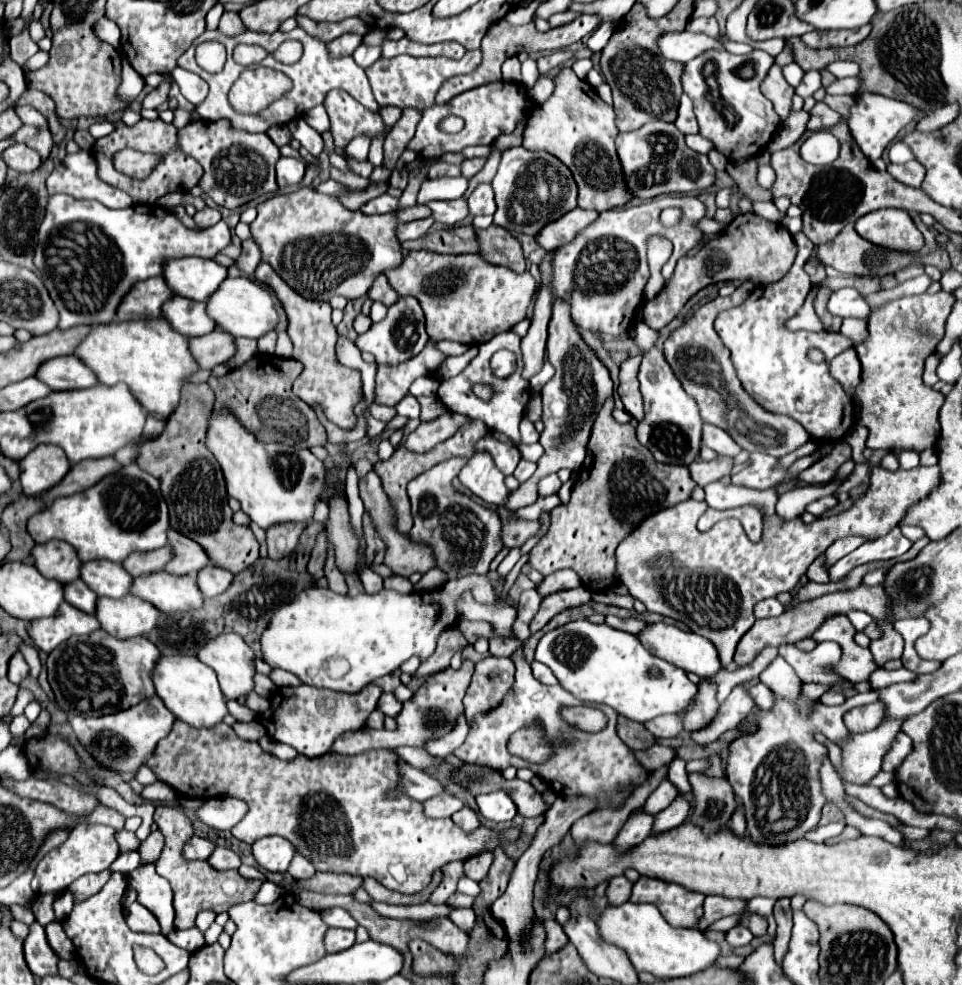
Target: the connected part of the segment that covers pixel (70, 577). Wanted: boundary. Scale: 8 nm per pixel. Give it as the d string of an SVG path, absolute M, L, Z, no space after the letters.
M51 540L49 544L37 544L31 554L35 558L37 570L45 578L53 578L61 584L81 578L83 562L79 560L77 550L73 550L73 546L67 542Z

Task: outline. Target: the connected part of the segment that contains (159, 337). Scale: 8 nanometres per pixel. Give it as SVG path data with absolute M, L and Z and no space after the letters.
M165 318L93 326L75 356L79 356L97 374L101 384L113 386L117 382L125 382L147 412L155 412L165 418L169 418L169 414L179 406L181 390L189 382L187 378L201 370L189 350L189 338L173 330Z

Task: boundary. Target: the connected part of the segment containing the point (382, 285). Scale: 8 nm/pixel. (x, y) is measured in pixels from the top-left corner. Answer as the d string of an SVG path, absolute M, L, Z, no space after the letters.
M381 274L381 276L373 282L373 286L371 286L371 290L369 290L369 298L371 298L373 302L381 302L381 304L385 304L385 306L391 306L393 302L397 302L399 294L389 286L387 278Z

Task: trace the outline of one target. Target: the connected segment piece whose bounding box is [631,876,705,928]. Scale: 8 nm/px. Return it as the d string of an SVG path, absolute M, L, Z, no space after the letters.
M641 876L631 894L631 902L651 902L659 908L663 918L681 928L695 928L703 914L705 894L691 892L679 884Z

